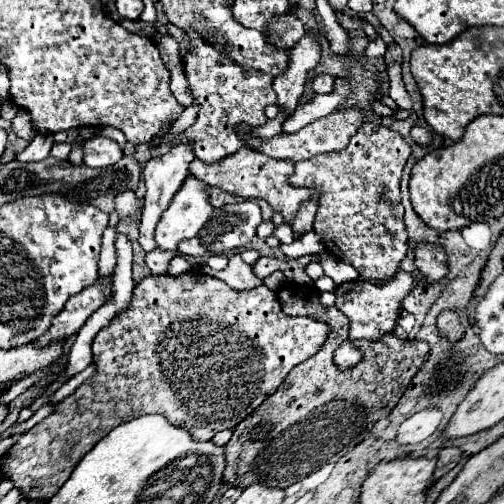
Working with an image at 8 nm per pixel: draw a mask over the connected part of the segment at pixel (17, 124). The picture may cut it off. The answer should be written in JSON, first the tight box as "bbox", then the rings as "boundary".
{"bbox":[11,110,37,142],"boundary":[[[19,110],[17,116],[11,122],[11,130],[17,134],[17,138],[23,138],[27,142],[31,142],[37,134],[37,130],[31,124],[31,114],[27,110]]]}

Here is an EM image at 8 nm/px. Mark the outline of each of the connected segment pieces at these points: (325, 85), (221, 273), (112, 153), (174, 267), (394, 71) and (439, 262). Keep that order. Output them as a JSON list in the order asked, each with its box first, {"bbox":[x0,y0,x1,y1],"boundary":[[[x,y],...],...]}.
[{"bbox":[313,74,335,94],"boundary":[[[319,74],[315,80],[313,80],[313,90],[317,94],[331,94],[333,92],[333,84],[335,84],[335,78],[329,76],[329,74]]]},{"bbox":[201,254,261,290],"boundary":[[[231,254],[229,264],[223,270],[213,270],[207,264],[201,266],[201,270],[209,276],[215,276],[215,278],[227,282],[231,288],[237,288],[237,290],[249,290],[249,288],[255,288],[257,284],[261,284],[261,278],[255,276],[251,264],[243,262],[241,254]]]},{"bbox":[83,136,123,168],"boundary":[[[103,136],[89,138],[83,144],[83,152],[85,152],[85,166],[91,166],[91,168],[107,168],[119,162],[123,156],[123,150],[119,148],[119,144]]]},{"bbox":[169,254,191,276],"boundary":[[[179,254],[169,262],[169,274],[171,276],[179,276],[181,272],[187,272],[187,270],[191,270],[191,264],[183,256],[179,256]]]},{"bbox":[385,62,413,108],"boundary":[[[385,62],[385,64],[390,80],[389,96],[399,108],[412,108],[413,102],[402,82],[401,64],[399,62]]]},{"bbox":[415,244,447,282],"boundary":[[[419,244],[415,266],[421,272],[423,282],[441,280],[447,274],[447,254],[443,248],[433,244]]]}]

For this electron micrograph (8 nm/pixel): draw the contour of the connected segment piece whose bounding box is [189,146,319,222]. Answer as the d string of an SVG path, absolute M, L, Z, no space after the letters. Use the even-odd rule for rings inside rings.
M239 148L239 152L223 158L219 164L207 164L201 160L193 160L189 164L191 176L203 180L209 186L217 186L225 192L231 192L235 196L243 198L263 198L271 204L273 210L279 210L287 222L293 222L299 206L309 198L319 198L319 190L315 188L293 188L289 186L289 176L293 174L293 162L291 160L275 160L271 156L265 156L261 152L255 152L251 148Z

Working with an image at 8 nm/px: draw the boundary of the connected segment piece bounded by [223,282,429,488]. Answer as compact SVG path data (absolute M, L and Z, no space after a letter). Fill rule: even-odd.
M285 282L285 286L279 288L277 298L283 312L289 316L299 314L325 320L331 324L331 334L315 356L295 366L277 392L271 394L239 426L235 426L231 440L223 446L227 460L223 480L225 484L237 488L247 488L257 482L287 488L321 466L337 462L353 446L365 440L381 416L395 408L413 376L429 356L427 342L403 342L395 334L385 334L377 342L355 340L355 346L363 350L365 358L349 372L339 372L333 366L333 352L349 338L347 316L341 314L335 306L323 306L315 286Z

